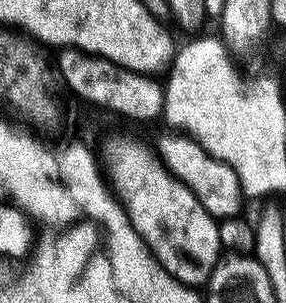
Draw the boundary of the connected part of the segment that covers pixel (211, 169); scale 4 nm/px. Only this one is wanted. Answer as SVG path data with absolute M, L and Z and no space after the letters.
M169 132L158 142L157 157L162 166L166 168L179 182L184 183L190 191L200 200L200 204L215 220L232 218L239 213L244 203L242 186L238 183L236 172L228 164L216 160L205 148L195 142L193 138L181 132Z

